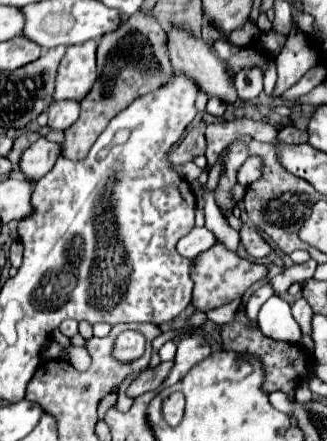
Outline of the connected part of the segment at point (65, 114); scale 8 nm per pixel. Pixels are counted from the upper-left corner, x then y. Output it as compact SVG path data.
M55 101L51 103L47 115L49 115L51 129L67 129L79 117L79 103L77 101Z

